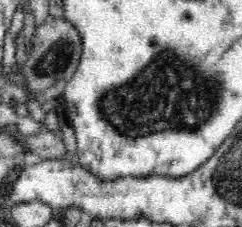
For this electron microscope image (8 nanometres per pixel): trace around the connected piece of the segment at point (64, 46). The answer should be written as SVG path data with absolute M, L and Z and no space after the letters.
M48 16L44 24L36 26L32 44L32 52L27 56L23 68L28 88L40 104L62 98L69 78L76 72L83 53L79 32L64 17Z

